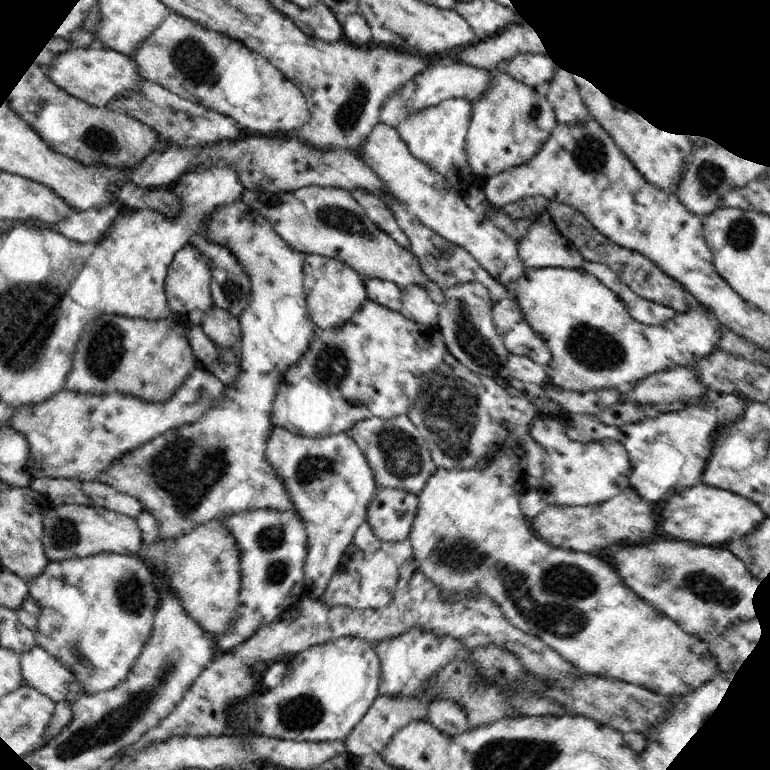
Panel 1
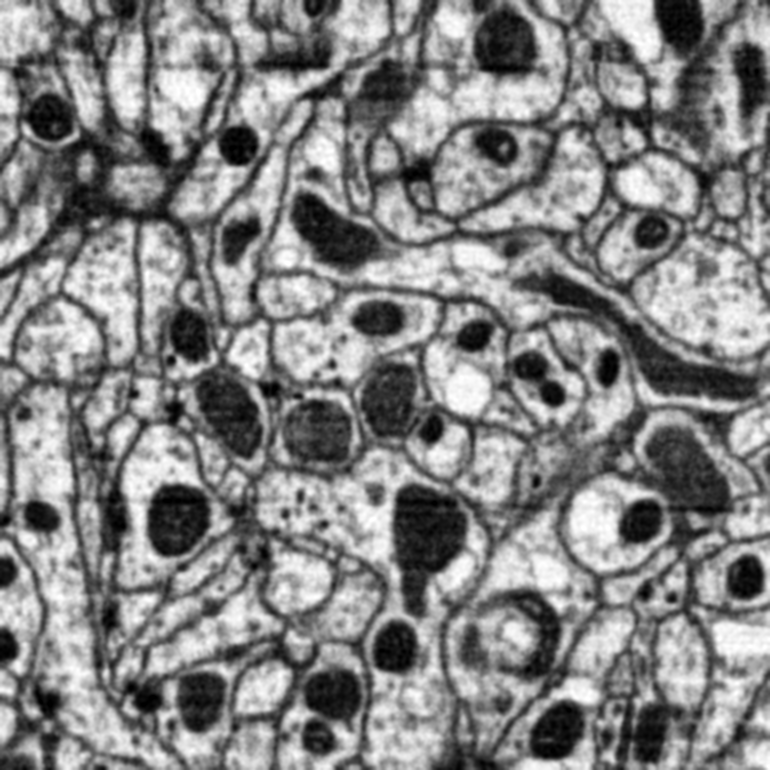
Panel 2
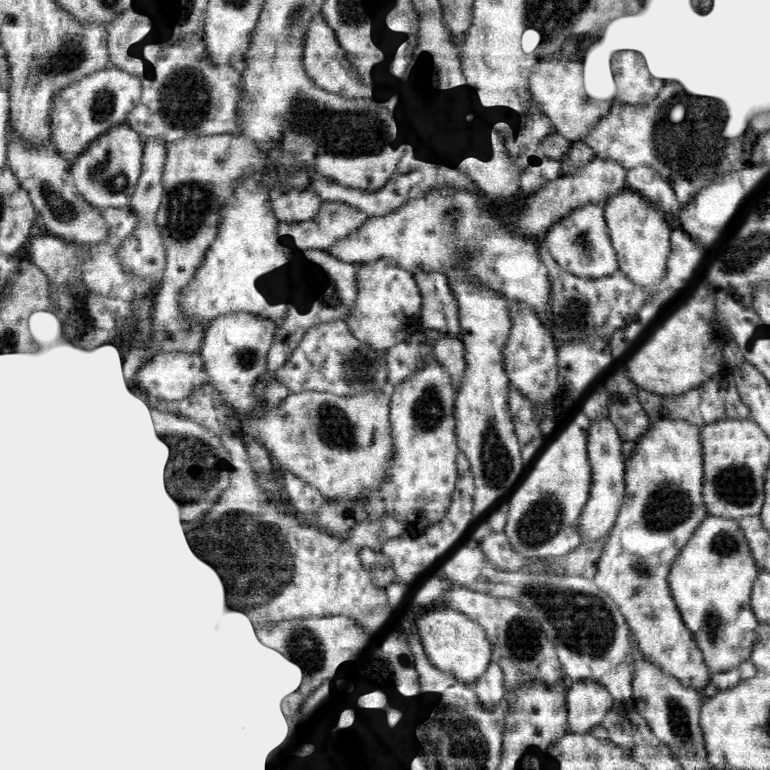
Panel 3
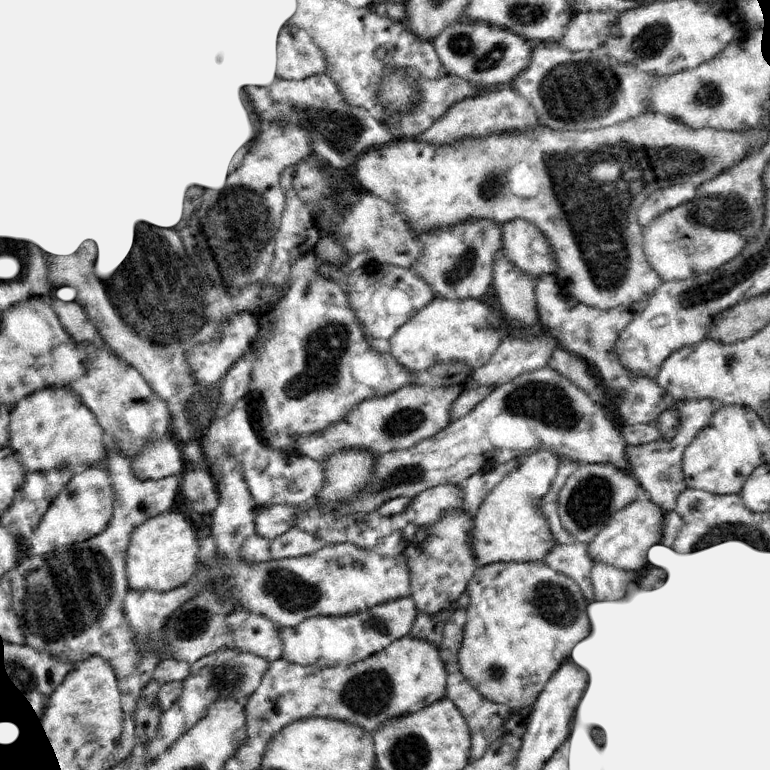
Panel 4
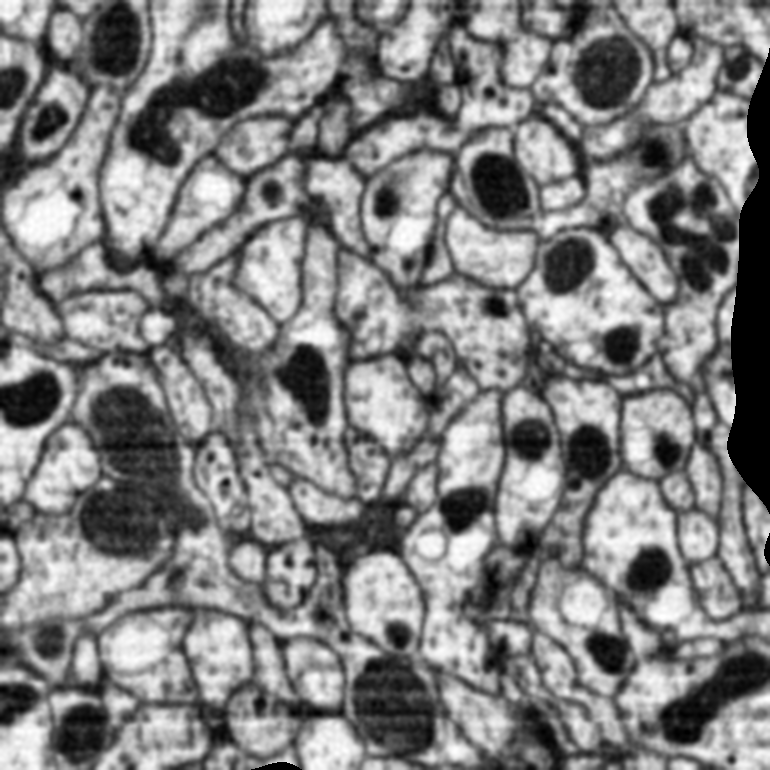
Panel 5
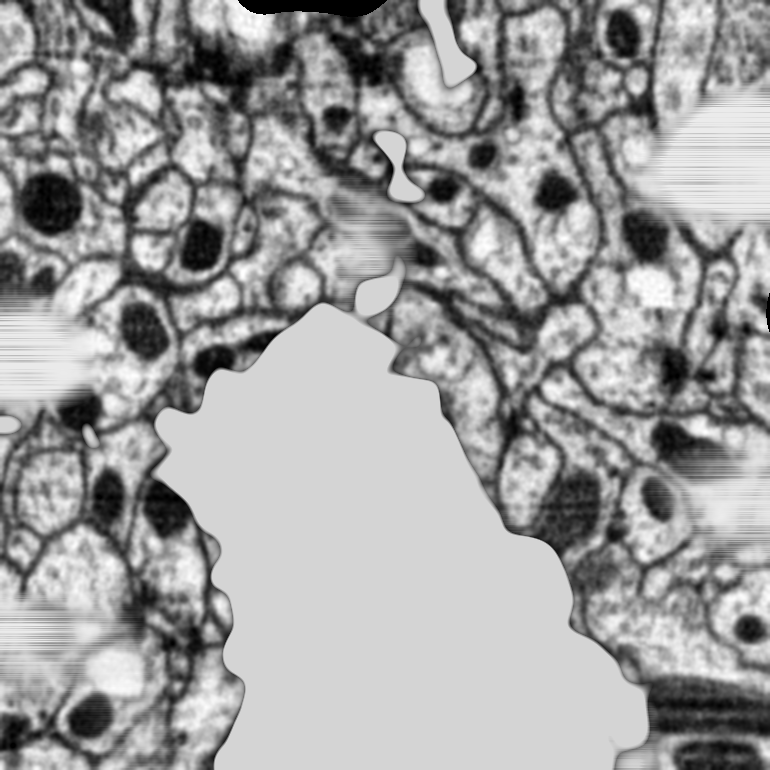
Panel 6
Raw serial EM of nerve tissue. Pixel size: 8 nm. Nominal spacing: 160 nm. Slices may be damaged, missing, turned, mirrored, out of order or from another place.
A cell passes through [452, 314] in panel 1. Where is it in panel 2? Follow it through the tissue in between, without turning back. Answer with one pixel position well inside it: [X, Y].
[233, 410]

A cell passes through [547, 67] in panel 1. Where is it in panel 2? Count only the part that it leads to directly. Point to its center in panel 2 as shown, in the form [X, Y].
[2, 291]

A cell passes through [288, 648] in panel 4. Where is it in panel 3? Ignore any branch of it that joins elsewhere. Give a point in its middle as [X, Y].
[607, 455]

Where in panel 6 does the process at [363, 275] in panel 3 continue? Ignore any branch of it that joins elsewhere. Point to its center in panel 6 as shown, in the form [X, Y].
[428, 352]

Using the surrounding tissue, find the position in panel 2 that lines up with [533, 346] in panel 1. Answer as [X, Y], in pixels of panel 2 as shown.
[204, 467]

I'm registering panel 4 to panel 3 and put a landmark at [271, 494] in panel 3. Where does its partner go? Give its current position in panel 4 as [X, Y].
[246, 306]

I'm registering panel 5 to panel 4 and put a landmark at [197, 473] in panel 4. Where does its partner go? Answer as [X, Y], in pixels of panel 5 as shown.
[331, 536]

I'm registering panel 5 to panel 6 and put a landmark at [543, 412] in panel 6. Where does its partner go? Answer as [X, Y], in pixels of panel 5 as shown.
[163, 352]

